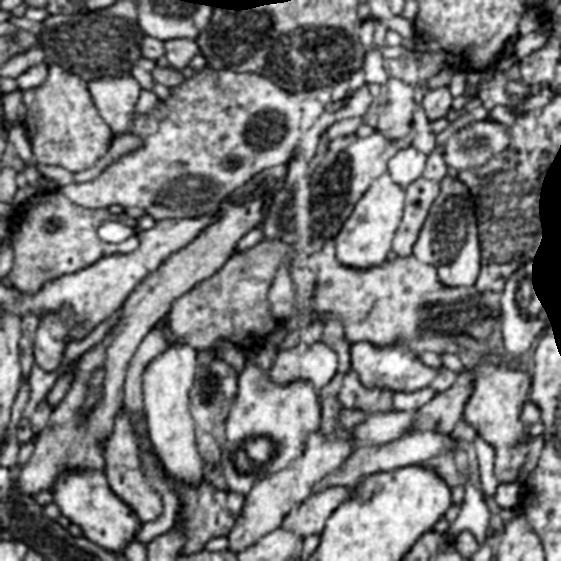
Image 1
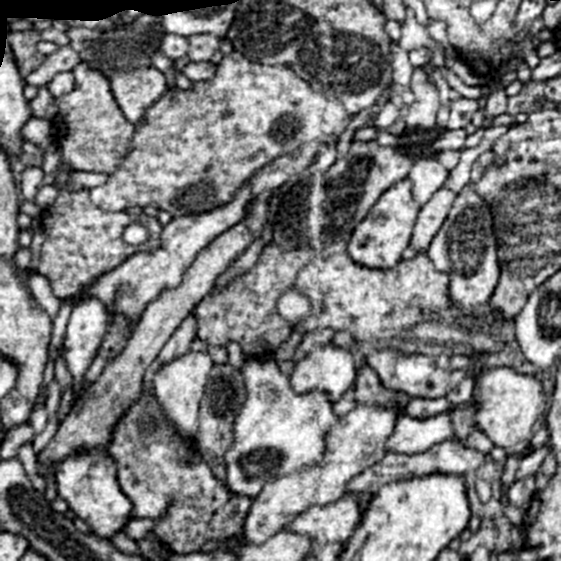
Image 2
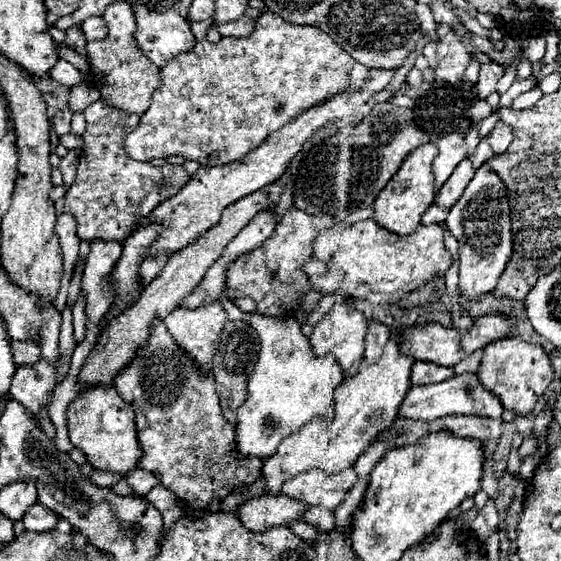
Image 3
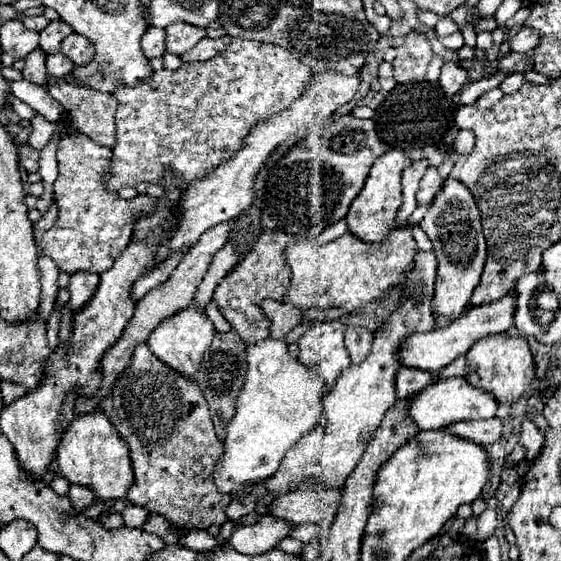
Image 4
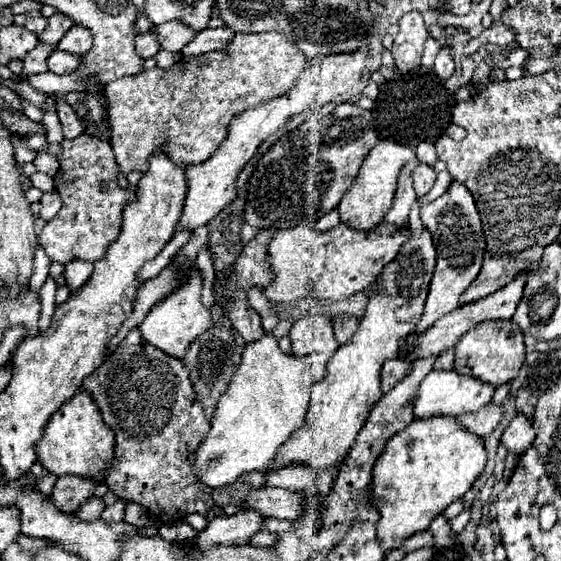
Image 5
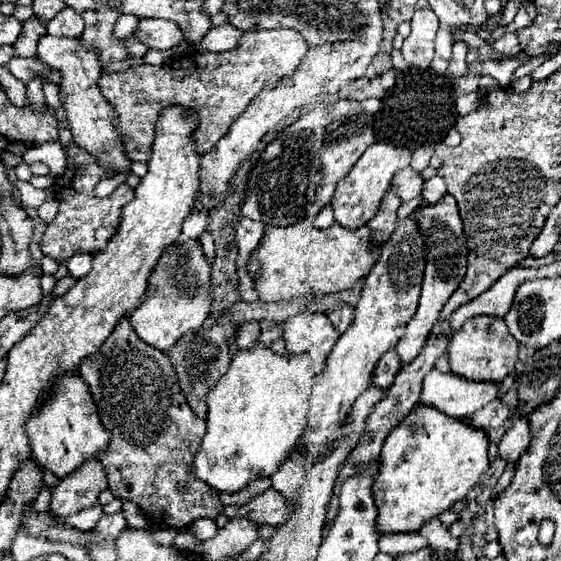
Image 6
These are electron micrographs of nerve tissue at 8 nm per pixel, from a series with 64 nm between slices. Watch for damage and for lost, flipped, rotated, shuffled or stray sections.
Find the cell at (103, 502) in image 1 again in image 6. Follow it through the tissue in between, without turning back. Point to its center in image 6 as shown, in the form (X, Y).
(67, 427)

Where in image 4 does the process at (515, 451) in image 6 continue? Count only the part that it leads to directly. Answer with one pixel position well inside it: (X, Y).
(532, 439)

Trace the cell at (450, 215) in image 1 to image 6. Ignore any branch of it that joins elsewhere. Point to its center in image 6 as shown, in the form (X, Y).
(446, 247)

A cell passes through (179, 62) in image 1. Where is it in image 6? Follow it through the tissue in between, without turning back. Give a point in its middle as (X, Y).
(159, 34)

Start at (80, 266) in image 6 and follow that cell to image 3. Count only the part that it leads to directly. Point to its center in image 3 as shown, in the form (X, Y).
(103, 258)

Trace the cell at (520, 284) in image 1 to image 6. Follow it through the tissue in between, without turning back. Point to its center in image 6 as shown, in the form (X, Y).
(542, 309)

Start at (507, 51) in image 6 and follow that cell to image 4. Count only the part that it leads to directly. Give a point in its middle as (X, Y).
(526, 41)

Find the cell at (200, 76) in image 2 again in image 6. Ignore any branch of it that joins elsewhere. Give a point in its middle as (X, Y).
(223, 38)

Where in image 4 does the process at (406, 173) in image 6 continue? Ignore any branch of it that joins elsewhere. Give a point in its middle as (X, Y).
(428, 188)

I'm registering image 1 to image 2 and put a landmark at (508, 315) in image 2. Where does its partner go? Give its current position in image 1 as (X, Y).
(486, 306)

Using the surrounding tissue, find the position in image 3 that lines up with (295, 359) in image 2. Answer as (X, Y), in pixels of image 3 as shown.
(312, 323)

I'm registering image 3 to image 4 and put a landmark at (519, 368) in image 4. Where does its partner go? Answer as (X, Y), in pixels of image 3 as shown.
(530, 368)

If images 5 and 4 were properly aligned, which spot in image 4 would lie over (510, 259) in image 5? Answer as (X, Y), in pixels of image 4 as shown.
(508, 265)

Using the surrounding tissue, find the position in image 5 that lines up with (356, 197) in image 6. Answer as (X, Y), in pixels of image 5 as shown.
(363, 195)

